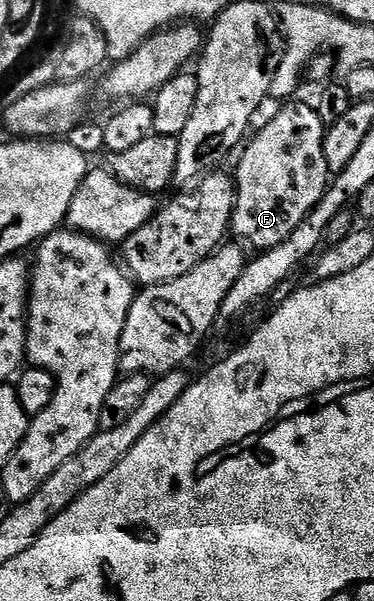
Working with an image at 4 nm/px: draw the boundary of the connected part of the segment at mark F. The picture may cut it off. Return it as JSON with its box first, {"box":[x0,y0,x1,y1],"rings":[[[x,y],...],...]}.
{"box":[231,101,330,252],"rings":[[[288,101],[283,104],[281,112],[270,125],[259,133],[250,144],[250,149],[241,159],[234,172],[236,184],[236,204],[232,210],[231,234],[241,244],[249,248],[257,247],[257,252],[269,251],[274,245],[282,245],[306,221],[306,217],[322,201],[324,192],[327,191],[330,182],[330,172],[326,165],[326,153],[324,152],[324,132],[326,125],[318,117],[315,106],[309,103],[296,103]]]}

